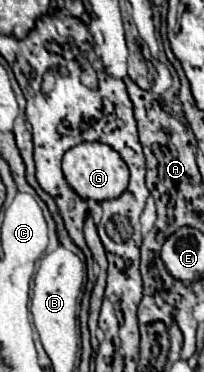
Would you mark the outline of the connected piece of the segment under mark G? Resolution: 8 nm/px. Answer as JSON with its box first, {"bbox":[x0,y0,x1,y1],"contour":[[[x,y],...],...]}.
{"bbox":[62,141,130,201],"contour":[[[94,141],[94,143],[80,143],[80,145],[72,147],[70,151],[66,151],[64,159],[62,159],[62,171],[64,171],[64,177],[66,177],[68,185],[80,197],[96,199],[96,201],[118,197],[126,189],[128,179],[130,179],[128,165],[122,161],[120,153],[110,149],[110,145],[102,145],[98,141]]]}

